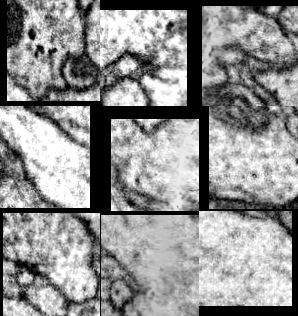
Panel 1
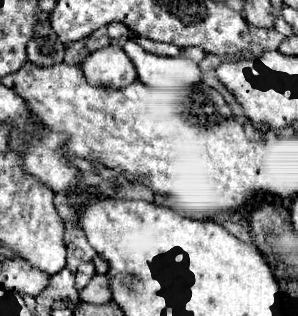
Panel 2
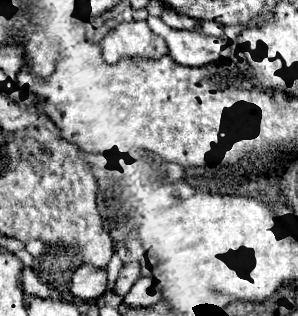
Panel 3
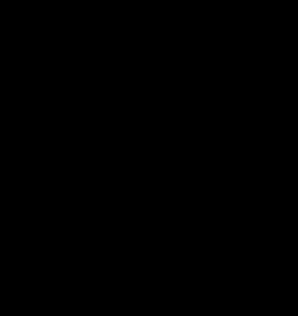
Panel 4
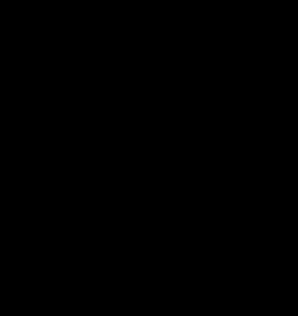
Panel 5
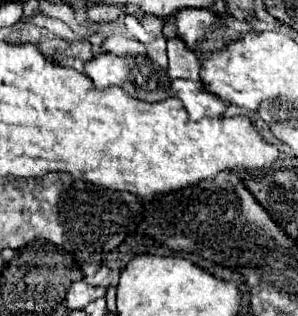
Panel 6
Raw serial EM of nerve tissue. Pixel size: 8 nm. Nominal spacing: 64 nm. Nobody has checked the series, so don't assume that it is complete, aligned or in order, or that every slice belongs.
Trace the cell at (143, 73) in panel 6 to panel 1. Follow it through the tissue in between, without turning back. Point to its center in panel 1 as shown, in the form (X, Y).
(126, 101)

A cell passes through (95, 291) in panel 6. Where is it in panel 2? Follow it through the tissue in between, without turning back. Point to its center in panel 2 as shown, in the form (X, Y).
(13, 273)

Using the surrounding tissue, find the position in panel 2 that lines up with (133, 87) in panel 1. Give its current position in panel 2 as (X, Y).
(119, 60)

